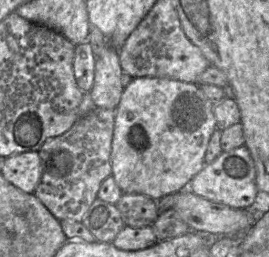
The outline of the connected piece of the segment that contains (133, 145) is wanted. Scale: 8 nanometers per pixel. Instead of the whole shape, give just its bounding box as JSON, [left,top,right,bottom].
[111,77,217,200]

